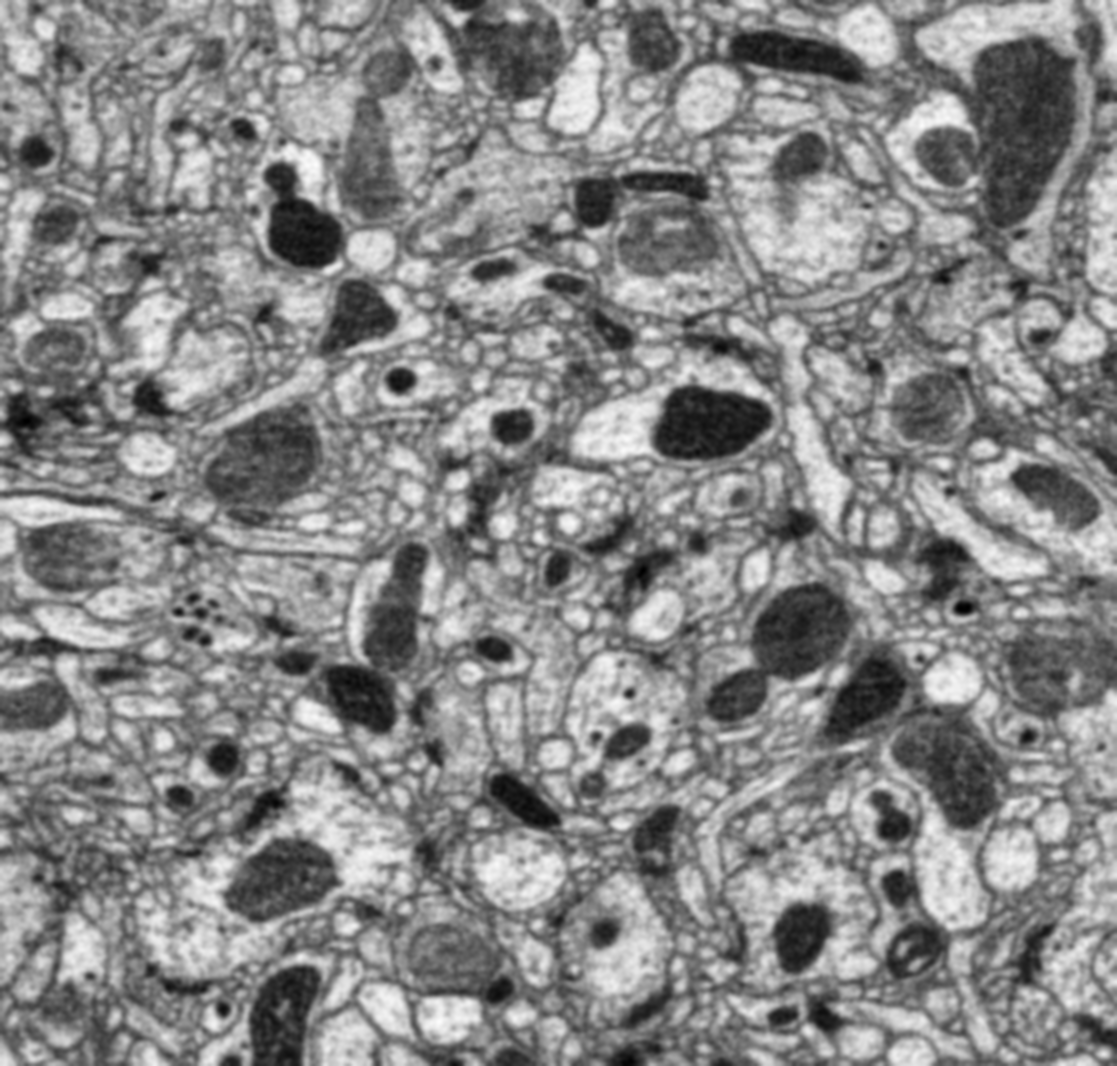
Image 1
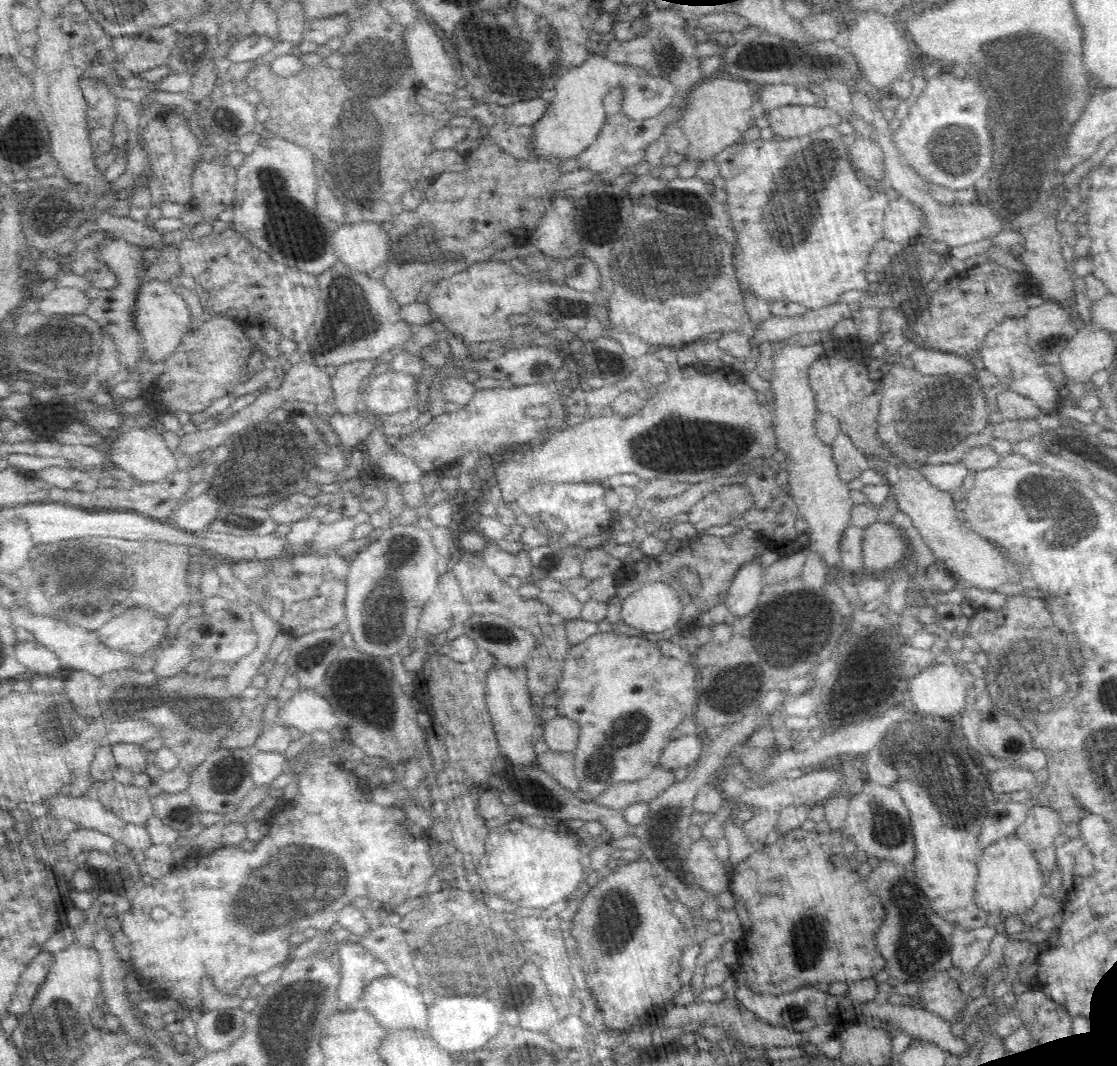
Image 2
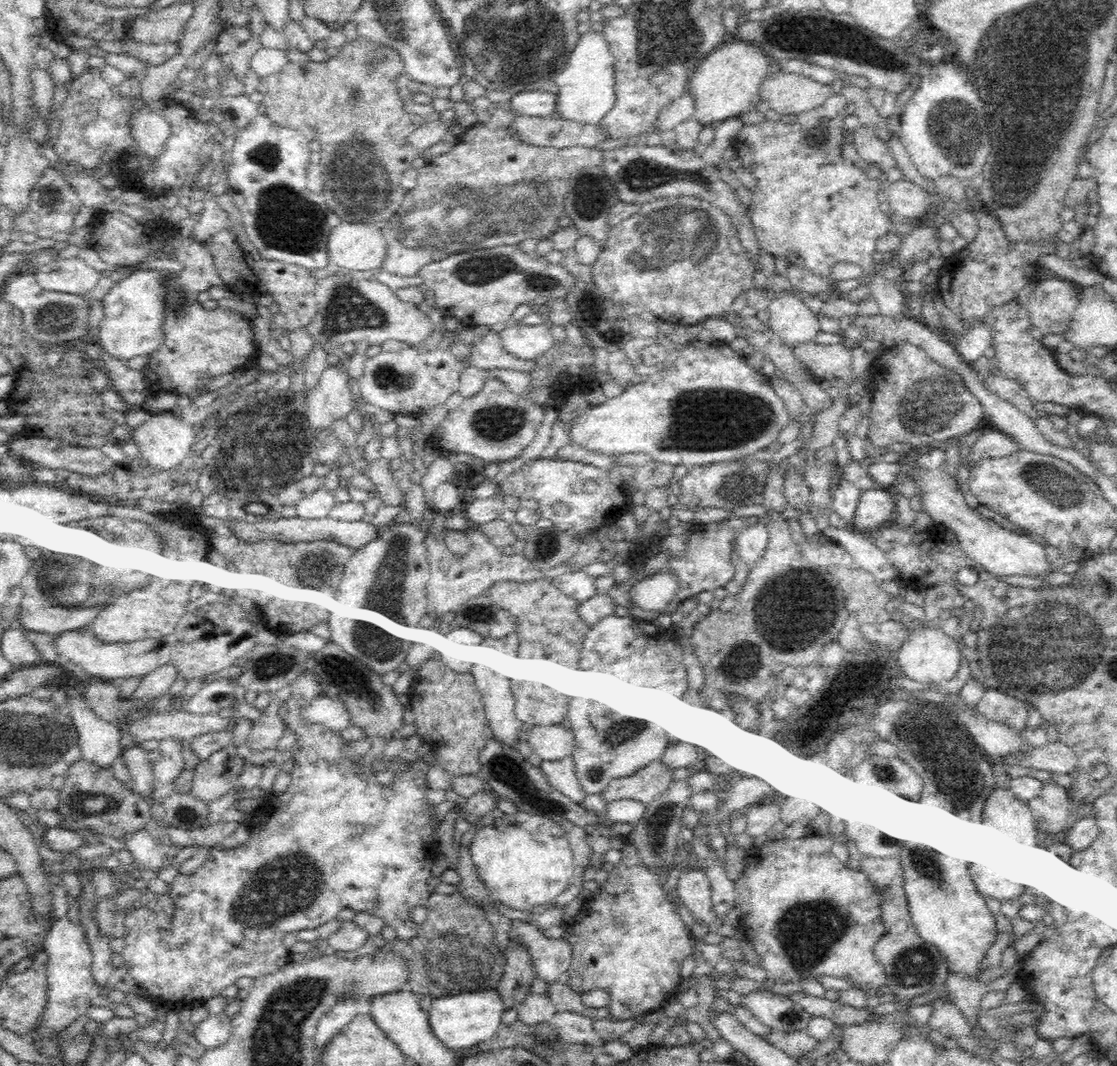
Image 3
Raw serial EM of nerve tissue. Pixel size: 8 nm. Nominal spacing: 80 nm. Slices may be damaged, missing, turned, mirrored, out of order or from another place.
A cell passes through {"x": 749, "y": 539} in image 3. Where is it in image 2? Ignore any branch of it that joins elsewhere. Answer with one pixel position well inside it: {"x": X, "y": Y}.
{"x": 747, "y": 586}

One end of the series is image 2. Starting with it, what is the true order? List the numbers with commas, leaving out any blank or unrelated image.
2, 1, 3

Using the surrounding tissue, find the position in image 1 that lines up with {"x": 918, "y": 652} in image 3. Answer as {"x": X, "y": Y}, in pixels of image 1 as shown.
{"x": 931, "y": 668}

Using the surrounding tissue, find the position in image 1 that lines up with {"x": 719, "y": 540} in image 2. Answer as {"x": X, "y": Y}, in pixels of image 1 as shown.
{"x": 728, "y": 535}

